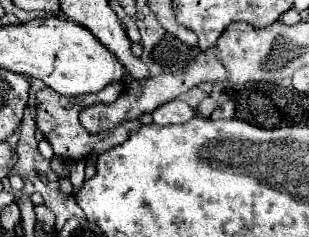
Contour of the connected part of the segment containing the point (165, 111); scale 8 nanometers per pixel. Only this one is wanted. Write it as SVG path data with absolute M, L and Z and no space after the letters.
M176 98L176 100L170 100L168 104L156 108L152 112L152 116L154 116L154 122L162 124L162 126L166 126L166 124L184 124L194 116L194 108L190 108L186 102Z

